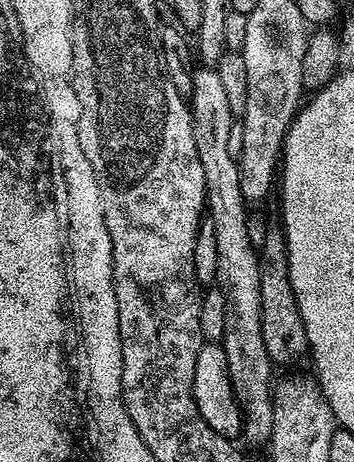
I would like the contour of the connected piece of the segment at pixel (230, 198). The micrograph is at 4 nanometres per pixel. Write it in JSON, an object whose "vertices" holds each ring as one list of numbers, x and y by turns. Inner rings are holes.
{"vertices":[[213,66,200,67,192,71,189,104,192,108,194,143,197,144,198,159,206,176,207,214,213,220,217,236,218,275,226,292,227,330,223,333,221,344,229,364,234,396,243,416,242,439,251,444,266,445,271,439,275,415,271,386,273,363,265,348,264,333,261,332,260,266,258,251,247,234,249,206,241,195,238,161,229,150,230,134,235,129,235,115,226,99,218,69]]}

